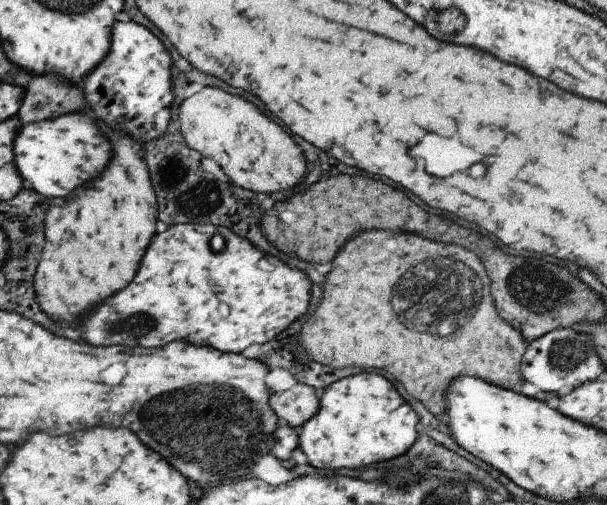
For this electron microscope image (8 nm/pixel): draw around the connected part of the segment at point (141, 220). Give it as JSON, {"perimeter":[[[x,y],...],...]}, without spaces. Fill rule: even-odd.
{"perimeter":[[[97,122],[111,142],[111,160],[99,176],[75,188],[61,206],[51,206],[45,212],[43,234],[47,244],[43,246],[32,282],[39,308],[47,316],[67,322],[73,322],[79,312],[131,282],[157,220],[155,193],[139,144],[127,134],[109,131]],[[73,276],[77,278],[77,284],[71,280]],[[71,286],[81,290],[71,296]]]}

